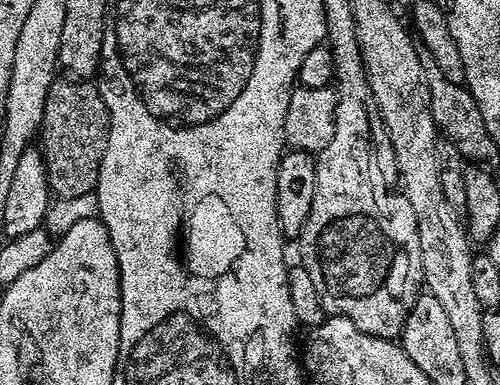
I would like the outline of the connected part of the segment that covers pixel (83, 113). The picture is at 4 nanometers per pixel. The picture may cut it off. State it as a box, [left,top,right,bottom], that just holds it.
[39,79,109,201]

